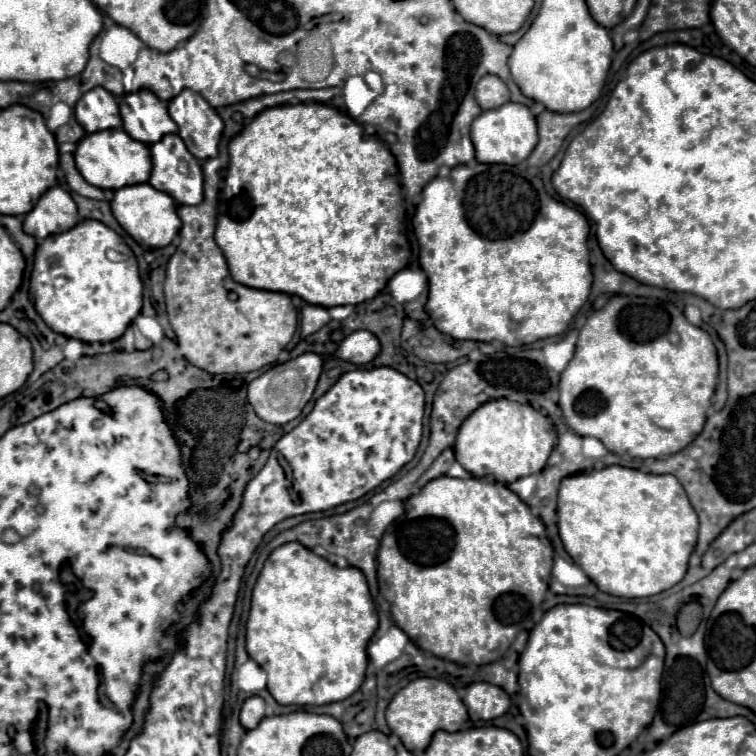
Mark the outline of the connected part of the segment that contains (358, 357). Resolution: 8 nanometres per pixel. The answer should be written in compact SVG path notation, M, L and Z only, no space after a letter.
M357 330L357 332L349 334L339 344L337 352L333 352L333 356L337 356L339 360L347 360L347 362L355 362L355 364L367 364L377 354L379 354L379 340L367 330Z

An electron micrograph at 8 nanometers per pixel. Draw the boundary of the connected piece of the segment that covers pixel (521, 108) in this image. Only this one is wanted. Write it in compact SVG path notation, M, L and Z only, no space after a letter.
M507 102L495 110L483 110L471 124L475 156L483 164L519 164L537 144L537 122L525 104Z

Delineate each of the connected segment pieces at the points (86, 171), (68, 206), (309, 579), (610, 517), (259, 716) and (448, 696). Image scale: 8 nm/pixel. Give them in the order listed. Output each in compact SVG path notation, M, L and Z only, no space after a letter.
M103 130L103 132L93 132L87 134L83 140L79 140L77 150L75 150L75 164L81 176L97 186L97 188L109 188L109 190L119 190L123 186L131 184L143 184L149 180L151 172L151 156L149 156L149 146L133 140L125 130Z
M53 186L35 204L33 212L25 216L23 230L35 238L47 238L51 234L67 232L77 224L77 204L67 190Z
M297 542L279 546L267 558L251 598L245 648L267 674L267 690L281 704L321 706L349 698L363 682L367 642L377 630L377 612L365 576L357 568L337 568Z
M607 466L589 474L567 476L561 482L557 514L558 532L567 554L601 592L619 598L647 598L681 582L697 542L699 518L683 486L671 474L657 476L633 468Z
M251 696L241 706L241 726L245 730L255 728L265 718L265 700L261 696Z
M417 678L413 682L409 682L403 690L399 690L393 696L393 700L389 702L389 708L385 712L385 718L387 718L391 732L399 736L399 740L403 742L403 746L409 752L423 752L429 746L431 736L437 730L457 732L469 720L467 708L461 702L455 688L437 678Z

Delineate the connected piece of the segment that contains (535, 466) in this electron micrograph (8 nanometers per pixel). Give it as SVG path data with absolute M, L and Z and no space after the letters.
M499 398L485 402L461 424L455 444L455 458L475 478L491 476L497 482L511 484L517 478L541 472L555 442L557 434L539 410L529 404Z

